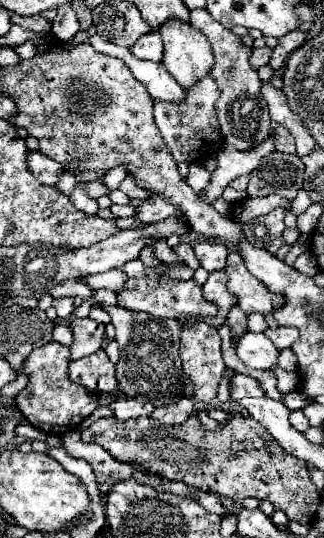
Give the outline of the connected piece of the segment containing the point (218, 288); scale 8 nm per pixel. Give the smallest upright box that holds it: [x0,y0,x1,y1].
[181,271,236,327]

